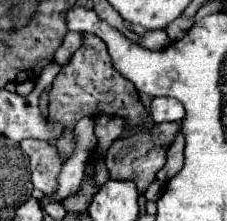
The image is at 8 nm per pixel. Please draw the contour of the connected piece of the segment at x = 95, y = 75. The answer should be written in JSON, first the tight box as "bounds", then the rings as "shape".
{"bounds":[49,35,147,161],"shape":[[[85,35],[83,47],[69,59],[67,65],[61,67],[49,91],[49,121],[61,123],[63,127],[61,137],[51,139],[57,151],[61,151],[61,159],[67,161],[77,149],[77,139],[73,139],[73,129],[77,121],[81,117],[99,117],[99,115],[123,117],[125,129],[137,129],[141,127],[141,121],[147,119],[147,109],[133,83],[121,77],[119,71],[115,71],[115,67],[111,65],[111,57],[107,53],[105,43],[95,35]]]}

